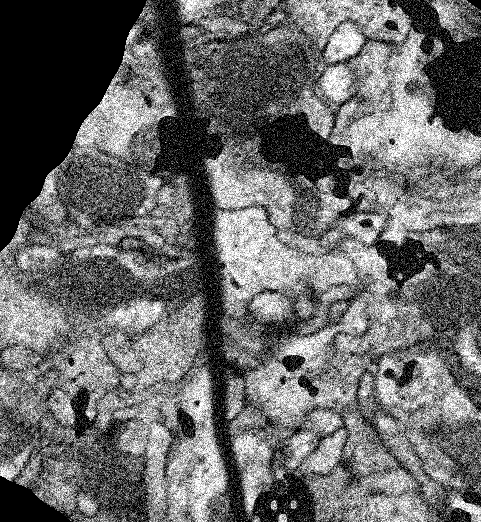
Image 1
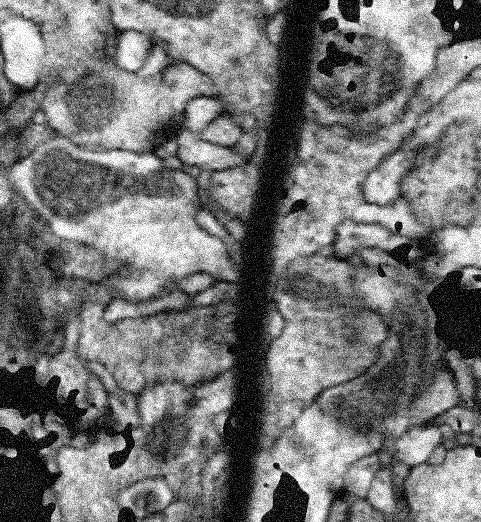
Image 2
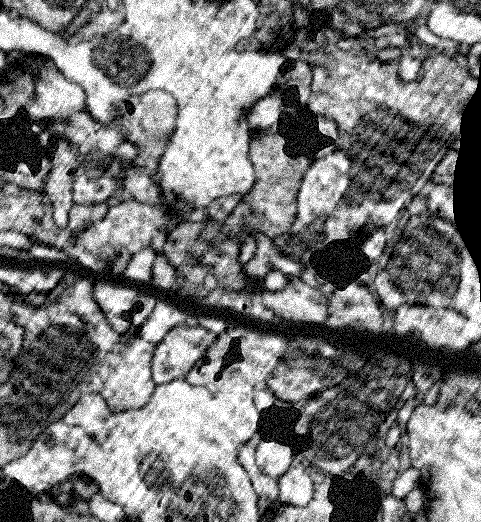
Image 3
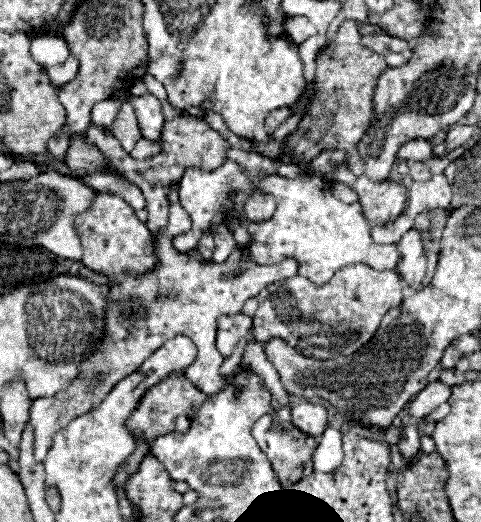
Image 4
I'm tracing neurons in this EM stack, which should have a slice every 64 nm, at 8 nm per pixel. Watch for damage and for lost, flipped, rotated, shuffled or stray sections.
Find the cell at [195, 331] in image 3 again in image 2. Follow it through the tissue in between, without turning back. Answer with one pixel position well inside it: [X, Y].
[354, 236]

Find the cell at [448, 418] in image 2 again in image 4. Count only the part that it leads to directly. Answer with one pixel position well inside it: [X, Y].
[410, 446]

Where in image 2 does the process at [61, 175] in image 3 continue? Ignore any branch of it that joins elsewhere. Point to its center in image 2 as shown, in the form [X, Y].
[224, 132]

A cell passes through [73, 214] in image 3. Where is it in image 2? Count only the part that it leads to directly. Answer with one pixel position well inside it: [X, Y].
[246, 145]

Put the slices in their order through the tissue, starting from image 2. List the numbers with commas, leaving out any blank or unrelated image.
2, 4, 1, 3

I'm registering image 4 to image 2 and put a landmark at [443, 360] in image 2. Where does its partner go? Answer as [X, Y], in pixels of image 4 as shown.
[346, 406]

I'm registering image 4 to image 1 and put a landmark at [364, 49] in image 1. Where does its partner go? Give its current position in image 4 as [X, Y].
[310, 462]

